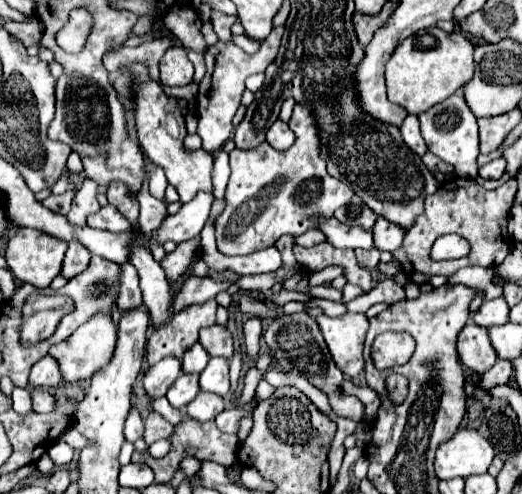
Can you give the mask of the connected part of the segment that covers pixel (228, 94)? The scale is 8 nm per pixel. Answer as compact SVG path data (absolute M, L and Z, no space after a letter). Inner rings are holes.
M275 27L271 35L261 43L261 49L255 55L243 53L235 43L223 43L219 41L213 49L205 53L207 69L211 69L211 79L207 81L207 73L203 83L199 85L199 95L197 95L197 115L199 115L199 127L197 135L203 139L205 151L213 153L217 151L233 133L233 115L237 107L241 105L241 93L245 89L245 79L255 73L265 73L267 65L275 59L279 43L281 43L283 27ZM209 85L209 89L207 89Z

